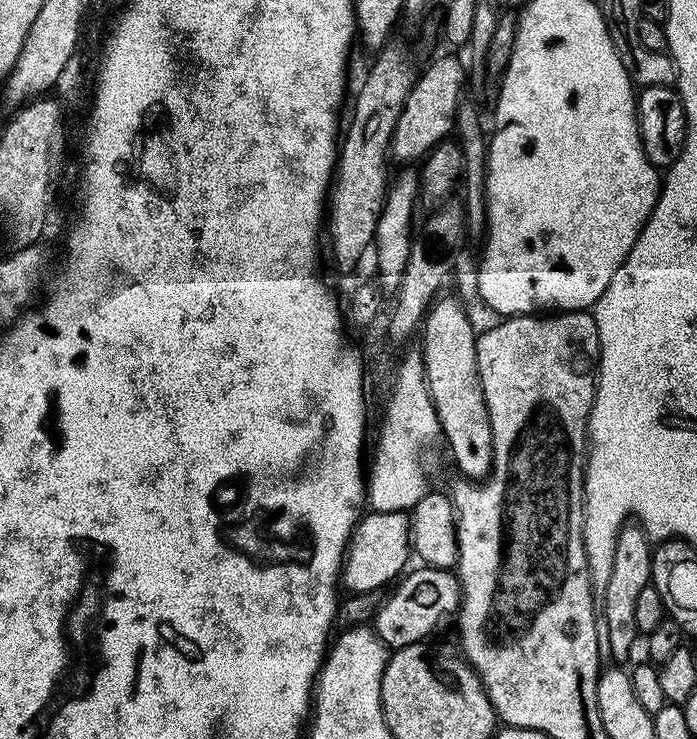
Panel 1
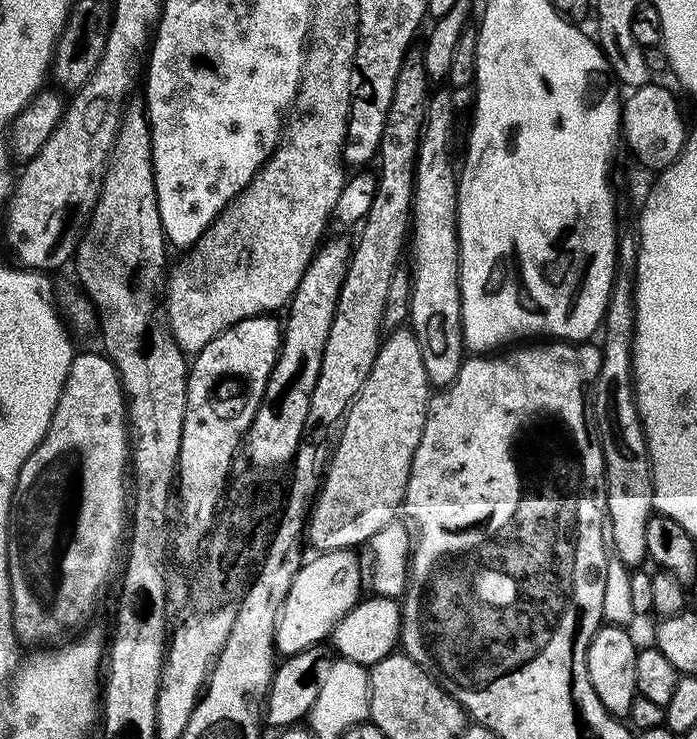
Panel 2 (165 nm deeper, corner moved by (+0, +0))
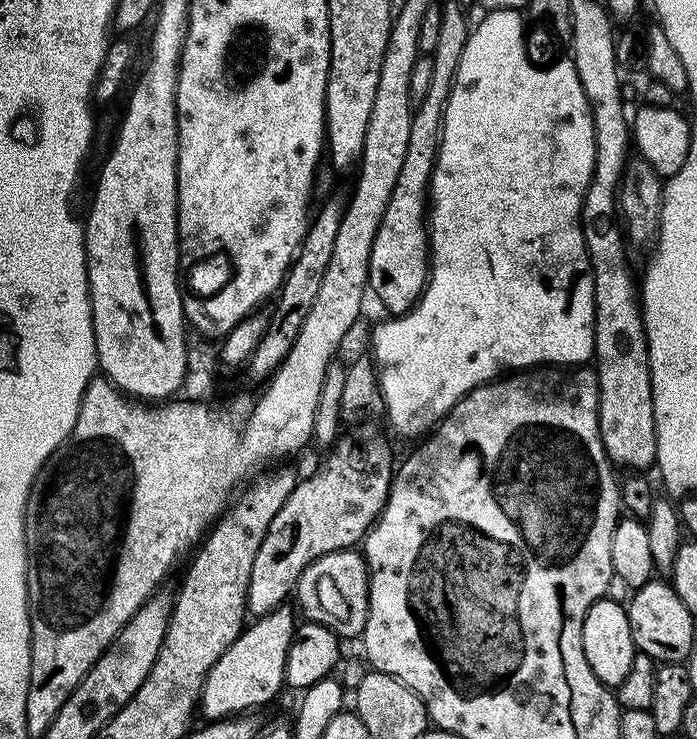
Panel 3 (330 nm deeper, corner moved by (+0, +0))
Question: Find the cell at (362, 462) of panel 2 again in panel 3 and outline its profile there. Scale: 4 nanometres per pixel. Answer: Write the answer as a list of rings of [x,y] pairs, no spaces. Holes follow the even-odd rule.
[[[368,436],[365,440],[360,440],[355,444],[354,441],[344,441],[344,438],[337,439],[336,443],[331,445],[328,457],[324,460],[324,465],[317,470],[313,476],[308,476],[297,483],[296,489],[290,494],[290,498],[286,498],[286,502],[282,506],[282,510],[278,510],[278,514],[274,514],[274,522],[270,522],[270,530],[266,530],[266,538],[262,538],[262,546],[258,546],[258,554],[254,554],[254,567],[250,569],[250,586],[246,594],[246,602],[248,603],[246,612],[249,617],[259,618],[265,616],[267,612],[273,612],[275,608],[281,607],[285,603],[284,600],[293,595],[296,579],[302,574],[302,570],[306,570],[306,566],[310,566],[310,562],[314,562],[318,558],[322,558],[322,554],[327,552],[339,552],[342,548],[352,548],[359,545],[364,537],[368,535],[369,528],[376,522],[376,517],[384,508],[384,503],[388,501],[388,494],[392,490],[392,481],[394,479],[394,463],[392,464],[392,452],[388,449],[388,444],[380,436]]]

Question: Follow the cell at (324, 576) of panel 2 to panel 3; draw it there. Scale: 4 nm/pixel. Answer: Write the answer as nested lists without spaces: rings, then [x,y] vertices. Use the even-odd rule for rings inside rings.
[[[281,606],[273,612],[267,612],[265,616],[253,619],[228,647],[226,654],[214,662],[200,691],[198,708],[201,713],[204,711],[205,721],[223,720],[249,710],[260,710],[256,708],[270,703],[279,694],[280,687],[285,687],[286,654],[290,650],[292,634],[298,627],[297,617],[293,609],[289,608]]]

